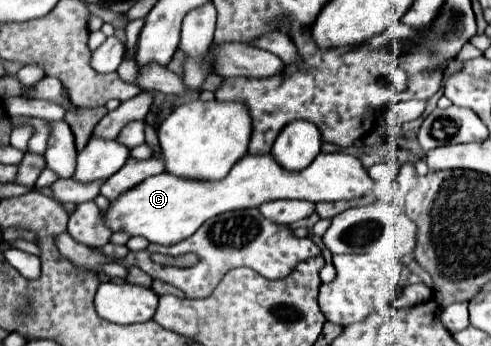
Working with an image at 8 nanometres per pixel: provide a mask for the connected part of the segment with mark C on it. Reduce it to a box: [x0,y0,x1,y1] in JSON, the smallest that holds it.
[104,153,374,245]

